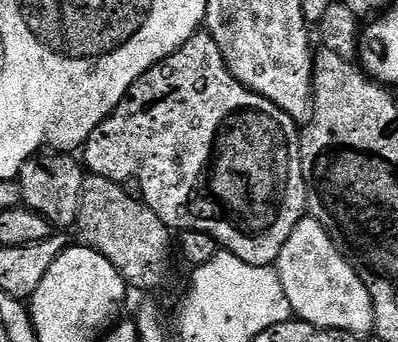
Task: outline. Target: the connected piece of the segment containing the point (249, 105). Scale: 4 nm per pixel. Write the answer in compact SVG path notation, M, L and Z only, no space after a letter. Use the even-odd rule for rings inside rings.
M199 33L193 35L183 47L176 49L176 53L172 53L164 61L152 65L152 69L148 69L137 79L132 85L132 89L128 89L128 93L120 101L120 105L116 105L113 113L96 127L92 137L88 137L88 141L82 149L82 154L84 154L82 161L89 174L104 177L106 180L122 182L128 178L135 178L140 181L143 189L142 202L152 209L152 213L156 213L156 217L160 217L160 221L164 221L166 227L175 232L208 233L216 240L219 248L231 251L233 255L240 257L240 261L257 267L274 267L288 237L292 237L296 225L308 215L306 186L302 172L302 140L298 136L300 127L294 123L297 123L295 116L279 111L275 103L260 97L254 91L249 91L244 85L240 85L240 81L236 81L226 67L224 57L214 38L208 33Z

